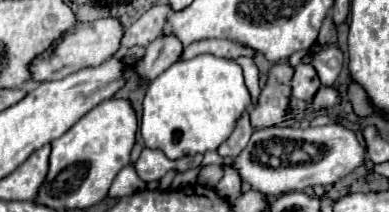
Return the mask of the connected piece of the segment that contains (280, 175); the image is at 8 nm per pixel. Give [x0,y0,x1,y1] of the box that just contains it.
[231,124,365,196]

